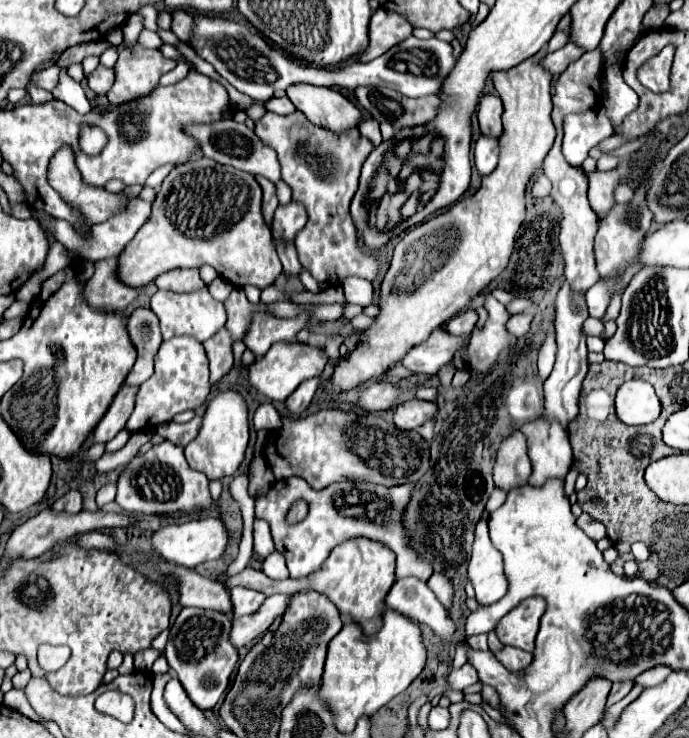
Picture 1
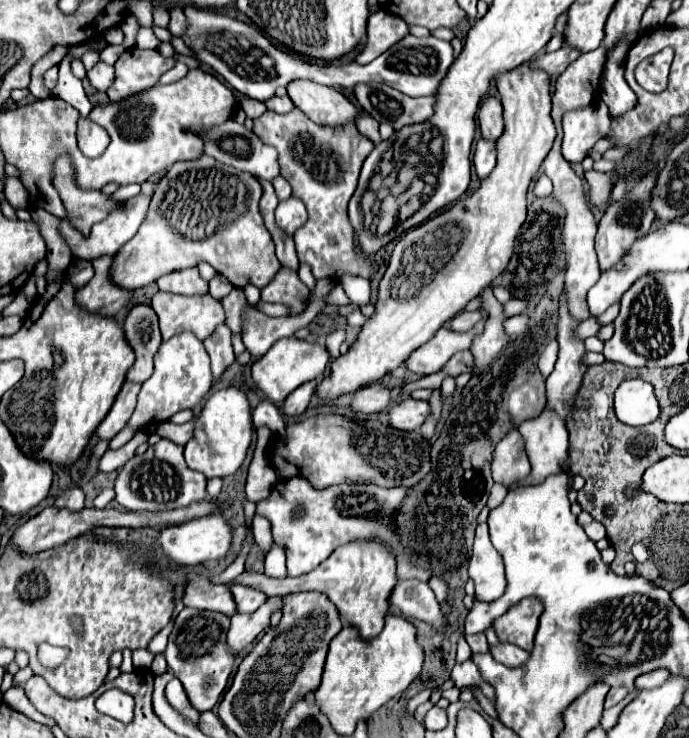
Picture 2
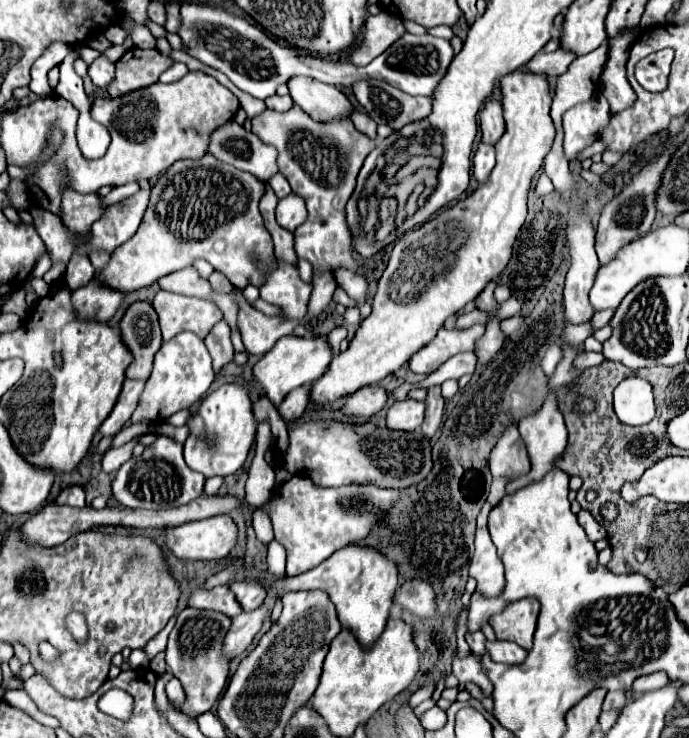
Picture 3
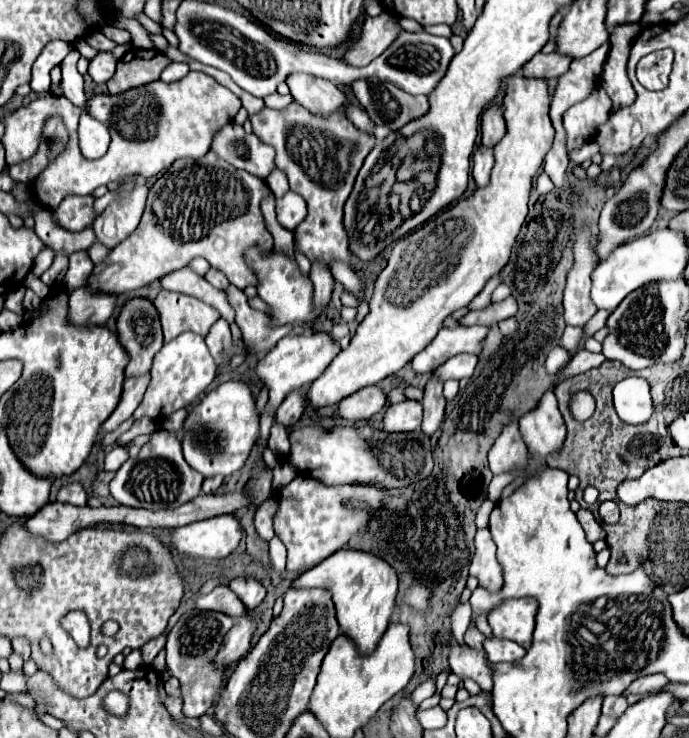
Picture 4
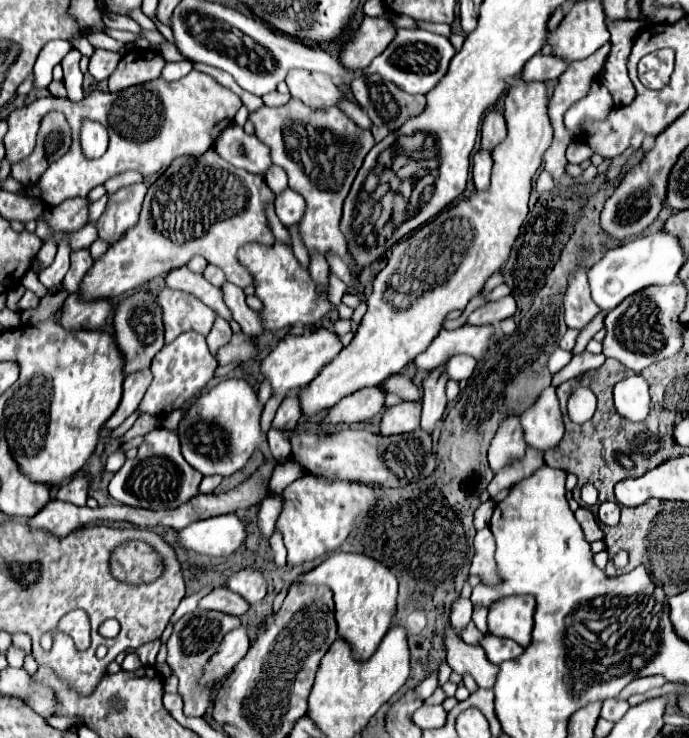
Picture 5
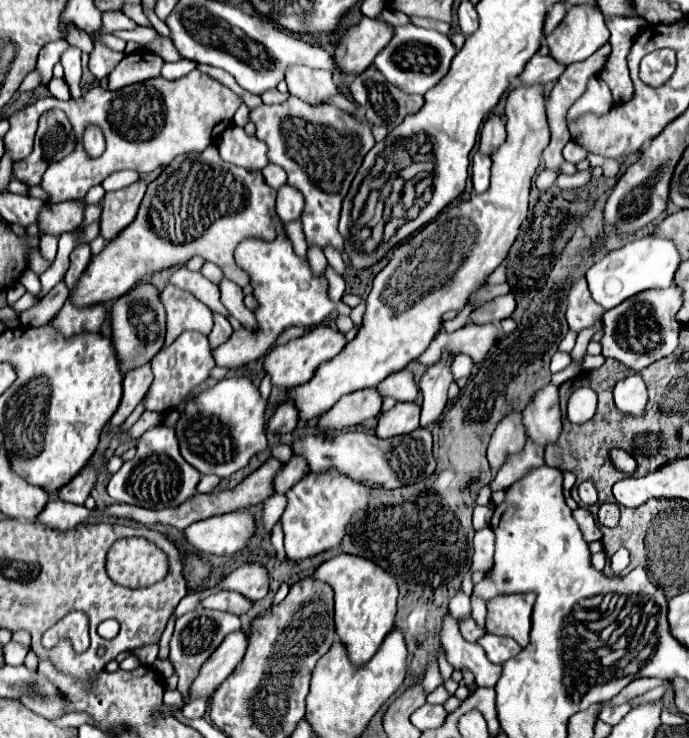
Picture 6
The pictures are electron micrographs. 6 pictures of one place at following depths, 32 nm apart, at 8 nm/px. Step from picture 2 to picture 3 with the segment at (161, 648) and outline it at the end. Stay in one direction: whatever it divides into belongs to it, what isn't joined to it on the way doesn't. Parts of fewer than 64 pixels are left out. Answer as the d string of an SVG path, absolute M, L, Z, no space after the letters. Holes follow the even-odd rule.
M178 614L170 618L168 624L164 627L164 629L159 634L157 634L153 639L151 639L144 647L144 651L146 652L149 659L153 659L158 653L165 651L168 636L172 631L172 628L176 624L177 616Z

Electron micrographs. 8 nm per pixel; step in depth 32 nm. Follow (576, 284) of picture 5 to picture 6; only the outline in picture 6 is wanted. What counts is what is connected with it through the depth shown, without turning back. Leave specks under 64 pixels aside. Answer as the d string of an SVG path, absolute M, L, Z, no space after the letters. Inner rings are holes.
M584 278L578 280L576 284L572 284L566 300L568 300L566 320L570 324L570 330L574 330L574 332L580 332L584 328L594 326L604 314L604 308L600 308L600 304L596 304L592 300Z

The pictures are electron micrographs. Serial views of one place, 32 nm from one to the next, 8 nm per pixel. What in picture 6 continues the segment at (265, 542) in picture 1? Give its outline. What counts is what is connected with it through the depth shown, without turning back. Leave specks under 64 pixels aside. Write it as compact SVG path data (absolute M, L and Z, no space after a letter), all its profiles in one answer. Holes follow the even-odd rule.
M274 494L272 498L268 498L264 502L264 524L266 524L268 532L272 530L276 520L282 516L284 508L286 508L286 496L284 494Z

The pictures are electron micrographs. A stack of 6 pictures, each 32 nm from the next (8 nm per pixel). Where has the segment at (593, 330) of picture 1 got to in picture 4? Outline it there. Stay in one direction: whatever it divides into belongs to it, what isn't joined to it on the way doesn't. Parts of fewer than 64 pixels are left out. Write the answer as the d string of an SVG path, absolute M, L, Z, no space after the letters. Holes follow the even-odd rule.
M568 326L568 328L564 330L564 336L562 336L562 340L560 340L560 346L566 348L566 350L574 350L580 338L582 338L582 328L572 328L572 326Z

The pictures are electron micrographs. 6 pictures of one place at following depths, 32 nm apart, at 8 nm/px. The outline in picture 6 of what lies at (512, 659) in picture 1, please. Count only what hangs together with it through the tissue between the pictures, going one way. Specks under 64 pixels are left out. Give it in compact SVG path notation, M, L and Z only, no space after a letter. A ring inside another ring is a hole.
M484 634L478 644L486 650L486 656L488 660L496 662L496 664L502 664L506 658L512 658L516 656L522 648L508 636L494 636L494 634Z

